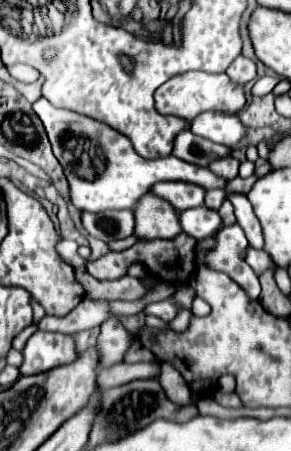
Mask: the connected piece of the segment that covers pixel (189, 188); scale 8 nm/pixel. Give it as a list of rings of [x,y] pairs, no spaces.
[[[164,181],[158,183],[152,189],[154,195],[170,201],[170,205],[174,205],[174,209],[178,211],[186,211],[192,207],[198,207],[204,203],[206,197],[206,189],[194,183],[186,183],[186,181]]]

